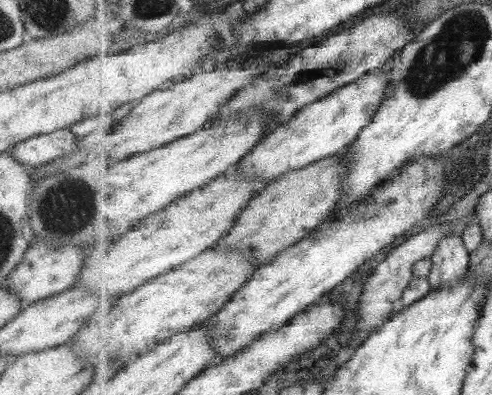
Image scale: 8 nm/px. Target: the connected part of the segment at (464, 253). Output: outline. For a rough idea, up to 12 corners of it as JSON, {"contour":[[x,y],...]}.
{"contour":[[445,235],[431,256],[432,290],[461,282],[471,253]]}

